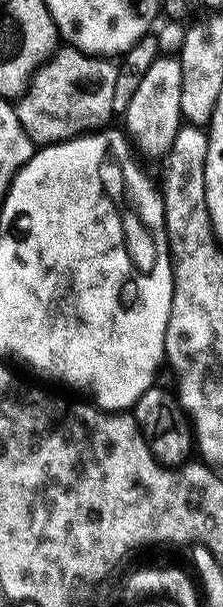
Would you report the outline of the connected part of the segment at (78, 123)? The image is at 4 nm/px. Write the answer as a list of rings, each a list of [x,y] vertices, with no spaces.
[[[72,46],[58,47],[51,59],[46,60],[33,74],[29,82],[27,98],[16,101],[17,117],[34,145],[61,144],[64,140],[73,140],[76,136],[102,131],[105,123],[115,116],[111,102],[115,95],[117,64],[103,56],[91,56]]]

